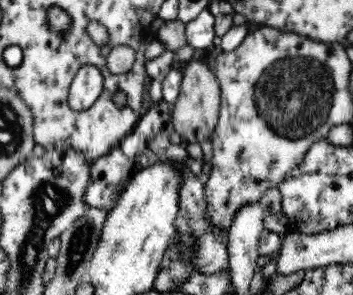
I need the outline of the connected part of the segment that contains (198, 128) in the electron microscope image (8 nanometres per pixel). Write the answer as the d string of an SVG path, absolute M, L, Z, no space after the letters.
M191 60L177 65L177 68L182 73L182 82L178 98L171 106L171 122L174 124L176 133L181 135L186 143L200 144L214 134L221 105L221 88L214 71L210 70L207 62Z

